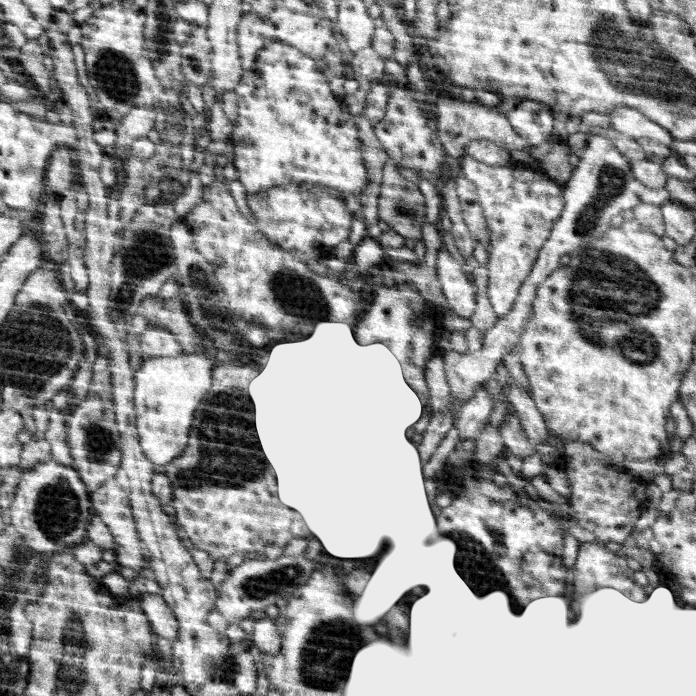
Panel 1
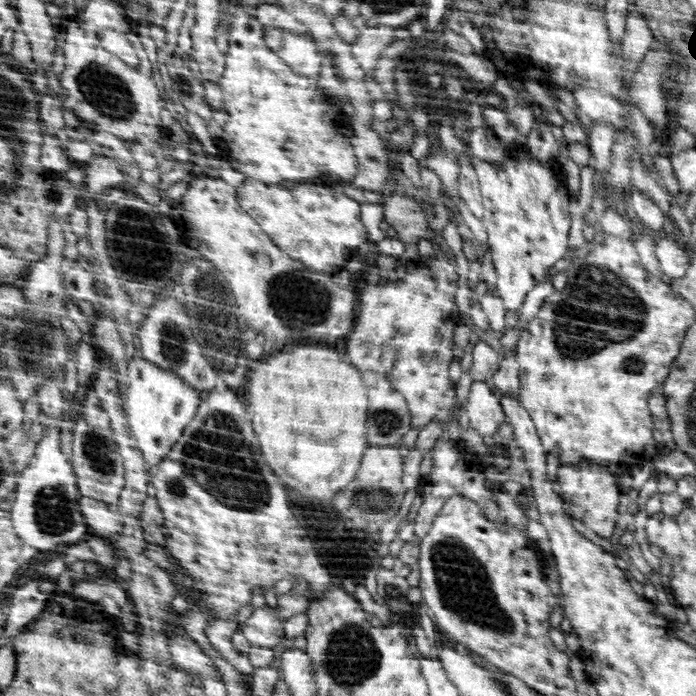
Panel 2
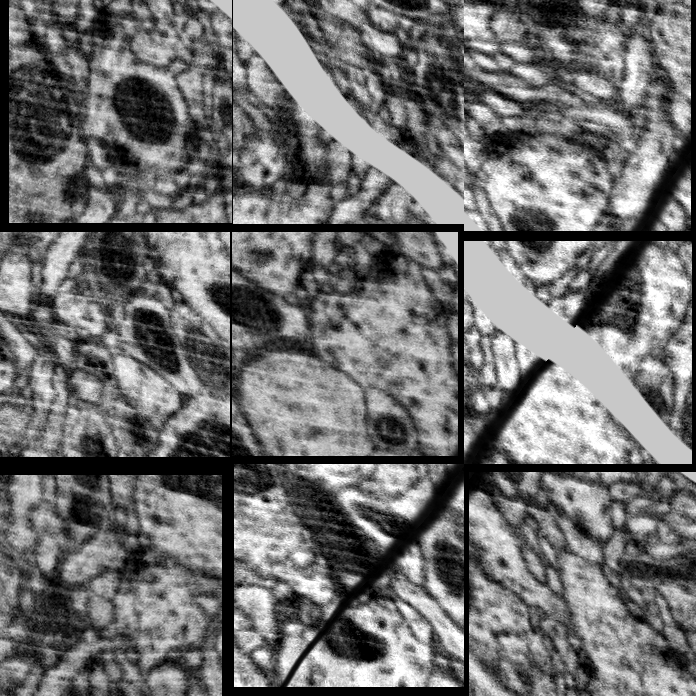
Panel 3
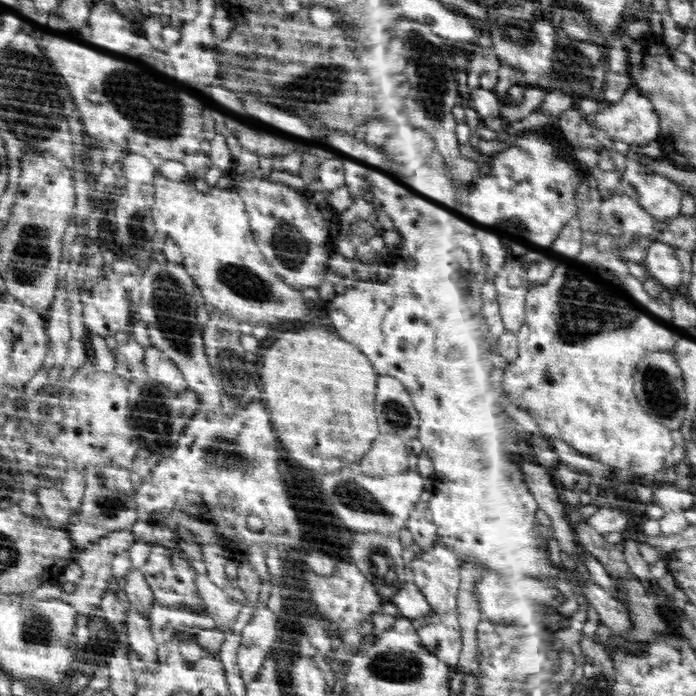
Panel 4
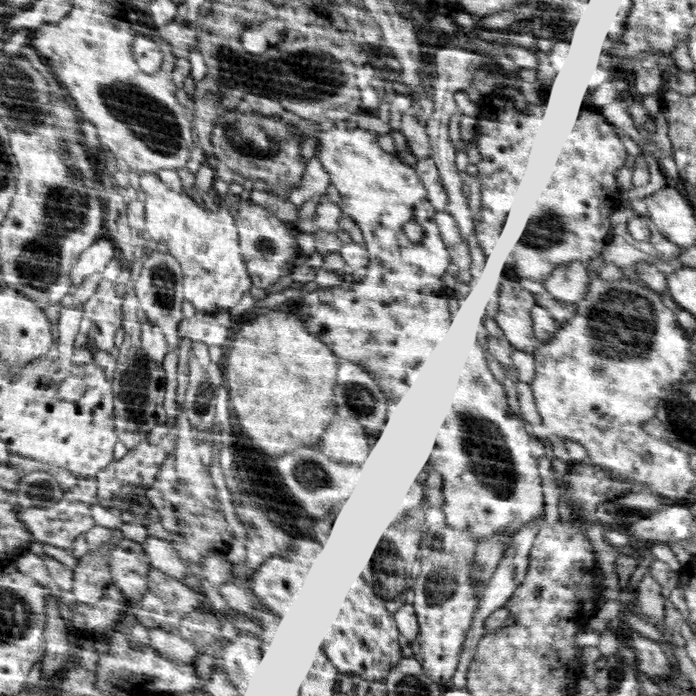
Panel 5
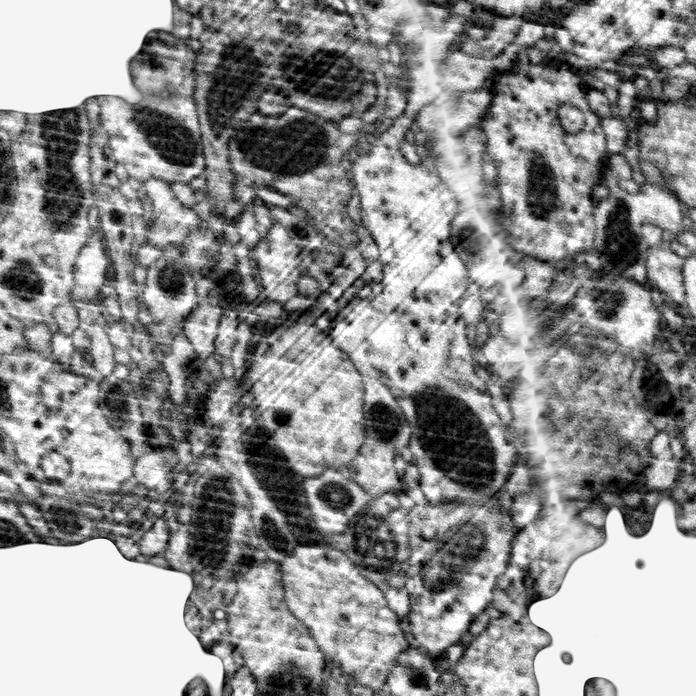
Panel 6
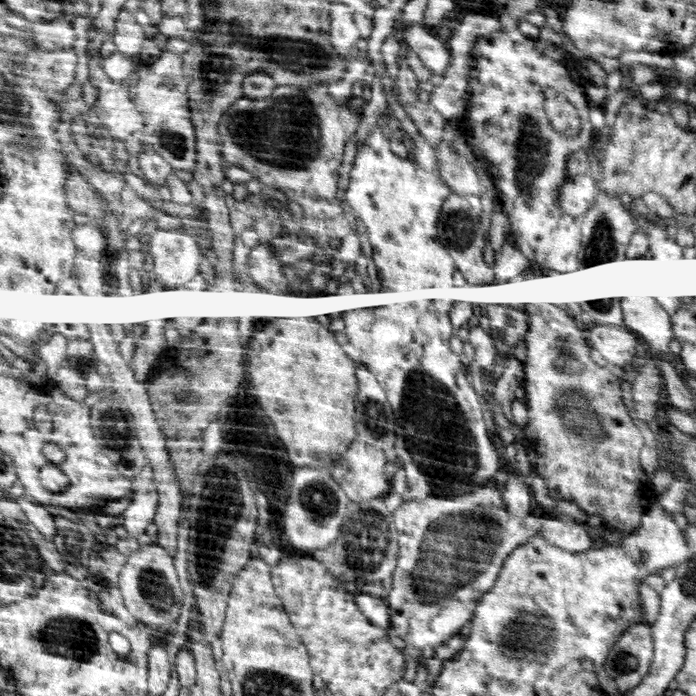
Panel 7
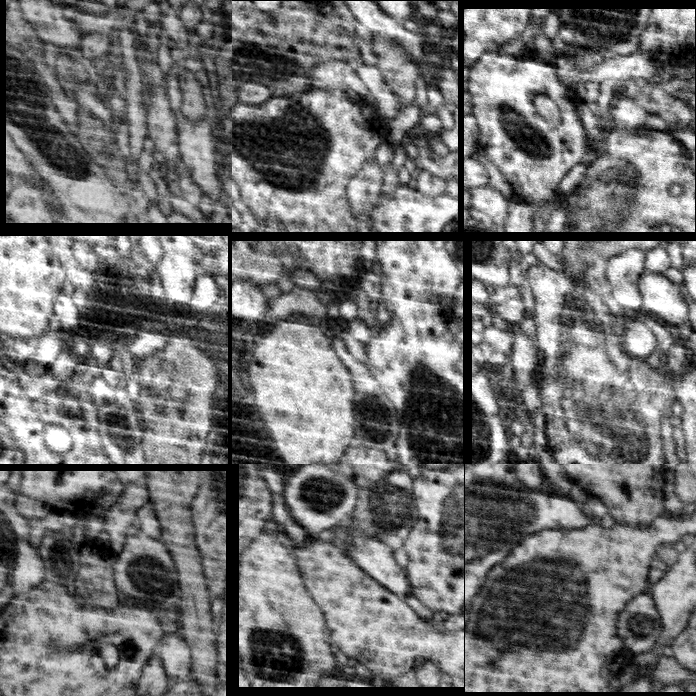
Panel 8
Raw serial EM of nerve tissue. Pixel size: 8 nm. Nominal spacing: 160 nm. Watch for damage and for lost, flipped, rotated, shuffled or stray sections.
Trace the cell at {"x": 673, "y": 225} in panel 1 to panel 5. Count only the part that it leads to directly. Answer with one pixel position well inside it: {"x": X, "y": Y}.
{"x": 686, "y": 286}

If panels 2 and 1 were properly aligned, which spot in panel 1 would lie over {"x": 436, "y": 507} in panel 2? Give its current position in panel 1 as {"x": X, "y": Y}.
{"x": 448, "y": 507}

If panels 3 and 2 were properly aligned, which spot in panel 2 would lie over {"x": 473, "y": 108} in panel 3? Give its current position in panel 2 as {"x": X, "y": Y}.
{"x": 481, "y": 111}

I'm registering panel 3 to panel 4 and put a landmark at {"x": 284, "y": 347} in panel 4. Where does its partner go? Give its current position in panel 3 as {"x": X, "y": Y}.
{"x": 258, "y": 362}

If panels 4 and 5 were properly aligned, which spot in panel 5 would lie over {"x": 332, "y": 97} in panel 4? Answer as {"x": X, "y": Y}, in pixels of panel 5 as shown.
{"x": 320, "y": 86}

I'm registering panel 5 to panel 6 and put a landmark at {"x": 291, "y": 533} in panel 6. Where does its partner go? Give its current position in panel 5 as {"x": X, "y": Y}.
{"x": 270, "y": 519}

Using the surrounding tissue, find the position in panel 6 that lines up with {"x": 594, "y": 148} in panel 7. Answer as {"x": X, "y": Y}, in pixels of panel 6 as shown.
{"x": 600, "y": 148}

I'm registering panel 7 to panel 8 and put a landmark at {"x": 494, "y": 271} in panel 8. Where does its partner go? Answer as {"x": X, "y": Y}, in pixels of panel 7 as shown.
{"x": 477, "y": 261}

